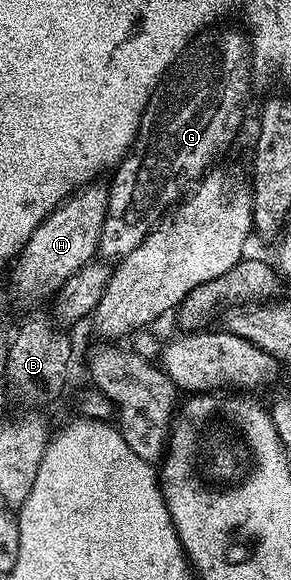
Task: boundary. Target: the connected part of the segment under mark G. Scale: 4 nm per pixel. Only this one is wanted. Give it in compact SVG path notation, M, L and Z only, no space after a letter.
M206 27L194 36L157 84L133 145L112 173L113 181L108 181L107 218L103 218L99 249L106 261L122 260L147 238L166 211L214 167L213 159L236 138L245 120L251 77L249 37L240 27L217 27Z

